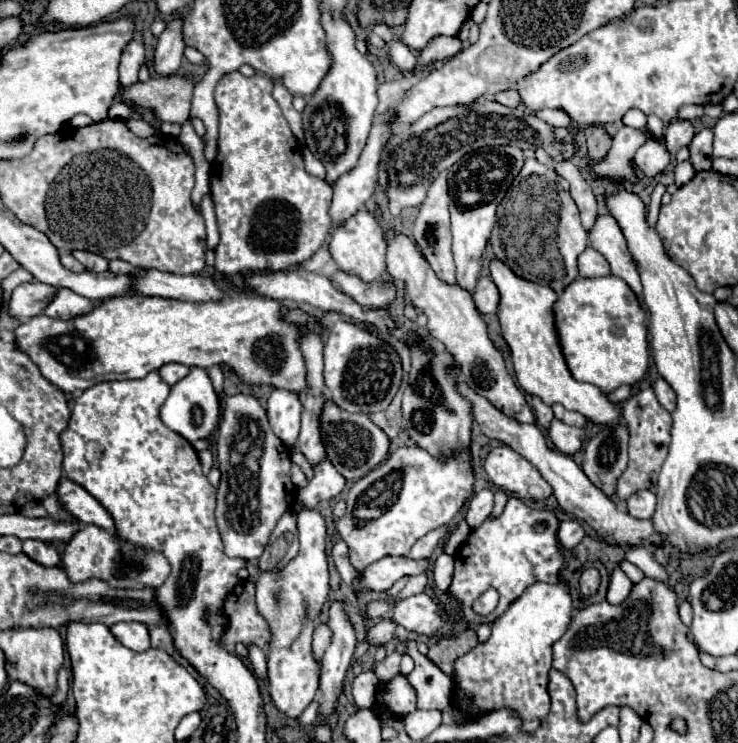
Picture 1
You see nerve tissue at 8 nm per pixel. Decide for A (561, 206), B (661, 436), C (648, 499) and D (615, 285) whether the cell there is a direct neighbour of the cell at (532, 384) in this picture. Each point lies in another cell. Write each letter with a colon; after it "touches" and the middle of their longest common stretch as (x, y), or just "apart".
A: touches (525, 279)
B: touches (622, 413)
C: apart
D: touches (564, 356)

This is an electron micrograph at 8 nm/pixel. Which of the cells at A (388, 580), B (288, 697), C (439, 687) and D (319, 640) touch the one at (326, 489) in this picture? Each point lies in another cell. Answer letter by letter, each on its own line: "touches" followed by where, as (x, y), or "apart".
A: apart
B: touches (305, 507)
C: apart
D: apart

